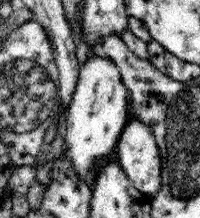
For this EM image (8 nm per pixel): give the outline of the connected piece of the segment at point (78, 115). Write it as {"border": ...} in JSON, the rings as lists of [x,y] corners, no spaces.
{"border":[[[97,53],[81,64],[76,91],[66,112],[65,144],[60,156],[72,161],[72,169],[80,179],[91,181],[88,177],[90,168],[91,172],[97,170],[98,164],[101,165],[111,156],[112,149],[115,149],[121,132],[129,121],[129,94],[120,69],[110,57],[102,57],[101,53]]]}

